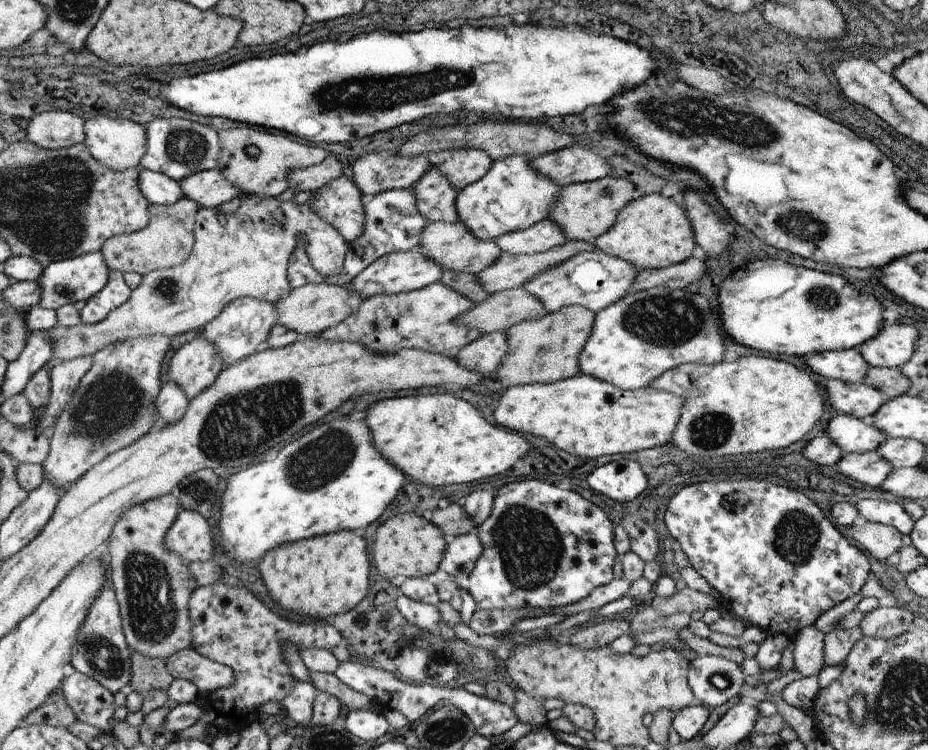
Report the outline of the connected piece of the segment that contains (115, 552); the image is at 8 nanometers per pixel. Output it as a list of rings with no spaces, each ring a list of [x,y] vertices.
[[[164,495],[148,502],[142,502],[122,515],[113,534],[104,548],[108,556],[111,574],[109,575],[111,587],[117,596],[121,608],[122,626],[125,630],[126,641],[130,649],[148,658],[166,659],[180,650],[191,647],[192,620],[190,620],[190,598],[198,588],[192,570],[188,570],[188,563],[184,558],[170,552],[166,548],[166,535],[181,512],[179,498]]]

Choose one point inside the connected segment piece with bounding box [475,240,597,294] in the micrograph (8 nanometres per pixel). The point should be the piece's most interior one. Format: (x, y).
(511, 271)

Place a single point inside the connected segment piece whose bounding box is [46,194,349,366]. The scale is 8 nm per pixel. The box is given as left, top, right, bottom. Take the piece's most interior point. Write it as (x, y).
(248, 255)

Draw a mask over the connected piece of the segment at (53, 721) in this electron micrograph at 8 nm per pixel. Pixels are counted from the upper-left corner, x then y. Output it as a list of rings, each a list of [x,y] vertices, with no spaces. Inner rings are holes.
[[[60,688],[49,697],[49,700],[46,700],[45,704],[42,704],[42,707],[30,712],[25,721],[30,726],[49,725],[66,729],[78,722],[76,714],[66,703],[65,696],[61,693]]]

